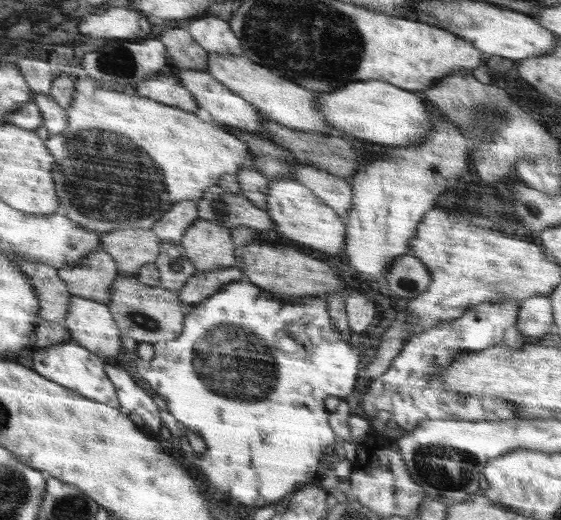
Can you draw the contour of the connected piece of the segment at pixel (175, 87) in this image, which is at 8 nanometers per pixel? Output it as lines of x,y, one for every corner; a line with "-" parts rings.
160,73
145,81
139,81
135,83
135,94
185,111
196,112
200,109
193,94
183,87
177,75

